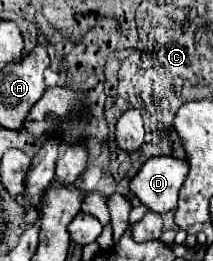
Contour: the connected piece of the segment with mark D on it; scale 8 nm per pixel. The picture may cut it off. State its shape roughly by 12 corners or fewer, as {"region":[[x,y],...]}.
{"region":[[151,157],[131,191],[151,211],[177,207],[187,161]]}

